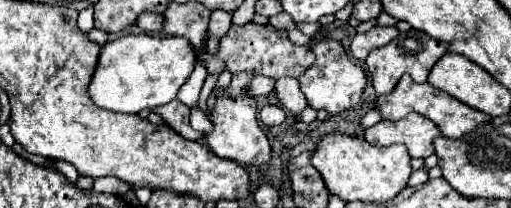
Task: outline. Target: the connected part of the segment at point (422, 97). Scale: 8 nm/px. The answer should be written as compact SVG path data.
M408 74L396 84L396 88L394 88L388 96L378 96L374 108L380 112L382 120L400 120L400 118L404 118L404 116L416 112L416 114L420 114L420 116L432 120L432 122L440 128L442 136L444 136L444 138L452 138L452 140L454 140L454 138L462 138L466 132L472 132L478 124L490 120L490 116L480 114L478 110L474 110L474 108L470 108L470 106L458 102L458 100L452 98L450 94L436 90L436 88L430 86L428 82L416 84Z

